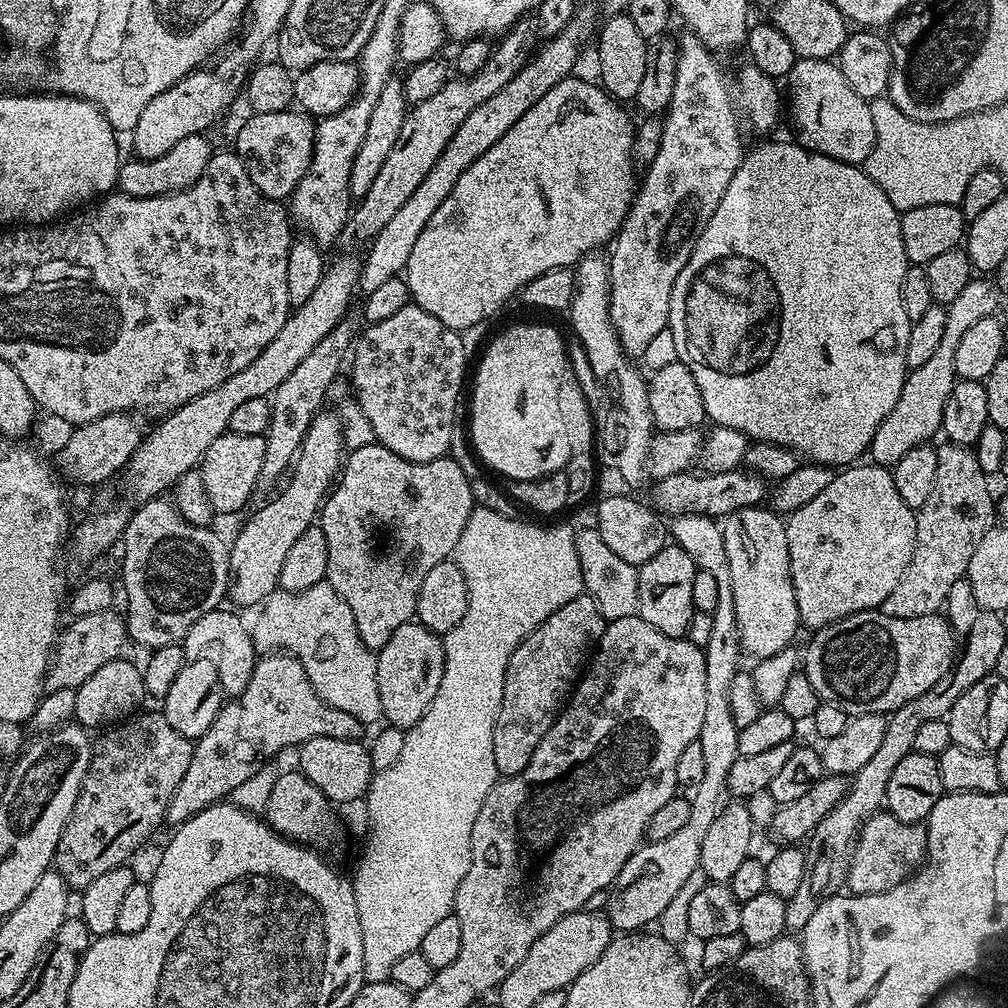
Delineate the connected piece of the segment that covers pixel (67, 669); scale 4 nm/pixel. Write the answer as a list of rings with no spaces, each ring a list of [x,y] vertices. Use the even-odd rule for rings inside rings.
[[[116,610],[86,614],[69,619],[59,633],[52,654],[52,663],[44,676],[44,686],[48,692],[54,690],[77,690],[88,678],[93,677],[108,662],[121,659],[124,644],[129,643],[128,626],[123,615]]]

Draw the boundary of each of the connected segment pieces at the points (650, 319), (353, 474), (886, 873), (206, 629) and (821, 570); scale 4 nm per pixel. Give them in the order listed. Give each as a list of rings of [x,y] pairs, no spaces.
[[[691,34],[679,37],[678,76],[674,78],[672,100],[662,116],[664,125],[658,154],[654,154],[652,163],[647,165],[645,172],[648,173],[644,180],[642,176],[639,181],[632,209],[614,237],[612,256],[607,257],[610,318],[620,345],[629,358],[643,357],[647,344],[658,335],[658,330],[668,327],[674,282],[678,282],[678,274],[682,274],[682,266],[686,266],[702,230],[706,230],[710,218],[714,218],[714,210],[718,210],[718,202],[722,202],[722,194],[726,194],[730,178],[734,178],[738,166],[744,161],[746,147],[740,137],[740,115],[744,112],[745,118],[758,131],[764,132],[775,126],[776,115],[780,112],[782,92],[776,89],[777,81],[773,77],[762,74],[758,66],[748,62],[737,74],[735,84],[715,59],[719,60],[698,37]]]
[[[375,442],[370,446],[353,448],[347,453],[342,464],[342,471],[318,513],[320,529],[326,534],[326,546],[330,546],[327,583],[331,584],[334,590],[338,590],[338,594],[346,602],[346,606],[350,606],[350,614],[354,614],[358,634],[364,645],[370,650],[379,650],[382,646],[386,646],[386,642],[390,642],[390,634],[394,634],[394,630],[398,630],[398,626],[409,623],[413,619],[414,590],[419,588],[422,578],[426,578],[426,574],[430,574],[430,570],[434,570],[434,566],[438,566],[438,562],[449,559],[455,553],[458,538],[462,538],[462,530],[466,530],[466,522],[474,507],[472,480],[464,473],[463,466],[452,459],[441,458],[430,462],[410,462]]]
[[[887,810],[875,812],[860,828],[852,861],[846,869],[846,884],[855,895],[869,896],[890,890],[908,879],[925,863],[928,855],[928,830],[923,823],[911,824],[894,818]]]
[[[226,608],[211,611],[190,628],[182,643],[187,661],[213,660],[225,695],[230,698],[240,696],[250,682],[250,676],[258,659],[258,650],[252,641],[251,631],[246,624],[244,626],[240,617]]]
[[[860,462],[855,466],[848,466],[843,470],[837,471],[832,477],[830,486],[826,486],[826,490],[822,490],[822,494],[818,494],[811,502],[806,502],[806,506],[802,506],[797,512],[791,513],[787,517],[784,529],[786,530],[788,549],[790,550],[790,574],[792,575],[794,594],[798,602],[798,614],[800,615],[801,625],[805,629],[808,627],[808,630],[825,628],[828,624],[838,622],[847,616],[879,609],[880,604],[884,603],[890,592],[898,586],[898,580],[902,577],[907,563],[910,562],[911,556],[914,554],[916,515],[917,513],[913,508],[906,506],[906,502],[902,502],[902,494],[898,494],[898,486],[894,486],[894,478],[891,471],[871,462]]]

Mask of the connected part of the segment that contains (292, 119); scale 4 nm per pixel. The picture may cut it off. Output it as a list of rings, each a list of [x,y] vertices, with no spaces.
[[[300,110],[278,114],[252,114],[236,132],[234,151],[246,166],[254,186],[271,200],[287,201],[302,182],[312,161],[316,124],[313,117]]]

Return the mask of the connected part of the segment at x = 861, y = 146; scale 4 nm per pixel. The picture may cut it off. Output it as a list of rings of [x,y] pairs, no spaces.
[[[803,58],[797,59],[796,64],[790,70],[790,74],[786,78],[786,84],[788,84],[788,92],[786,88],[786,96],[792,99],[792,120],[796,123],[796,136],[795,139],[804,147],[810,149],[811,152],[817,152],[823,156],[829,156],[835,160],[841,160],[847,164],[855,164],[857,166],[863,165],[864,161],[868,159],[870,150],[874,150],[874,118],[870,118],[870,103],[864,100],[858,94],[854,94],[853,88],[850,86],[850,82],[846,82],[846,74],[842,74],[839,63],[833,62],[831,59],[826,60],[805,60]]]

